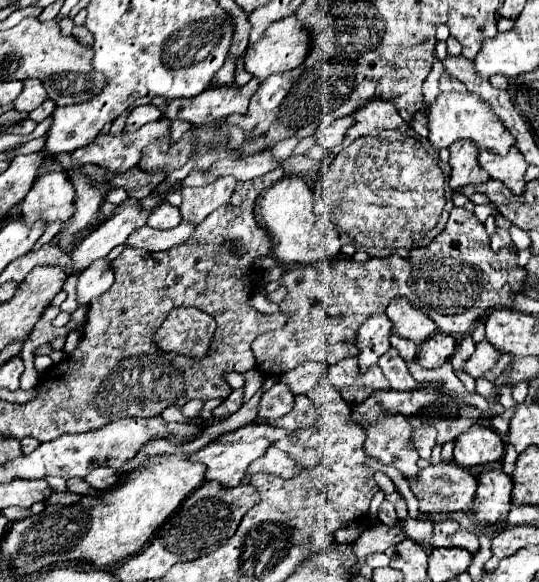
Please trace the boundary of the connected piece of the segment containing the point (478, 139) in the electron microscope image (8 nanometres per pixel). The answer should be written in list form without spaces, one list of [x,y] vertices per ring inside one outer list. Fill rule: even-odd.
[[[441,92],[435,100],[435,104],[431,106],[431,112],[427,118],[429,118],[429,122],[427,122],[429,140],[435,150],[447,148],[457,140],[473,140],[481,150],[491,148],[497,154],[507,154],[509,146],[515,144],[513,136],[501,124],[501,120],[493,114],[489,104],[471,92]]]

